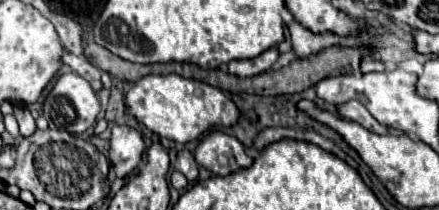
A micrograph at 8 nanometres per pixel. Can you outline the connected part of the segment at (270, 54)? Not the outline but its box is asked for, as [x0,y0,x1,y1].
[228,49,278,77]

